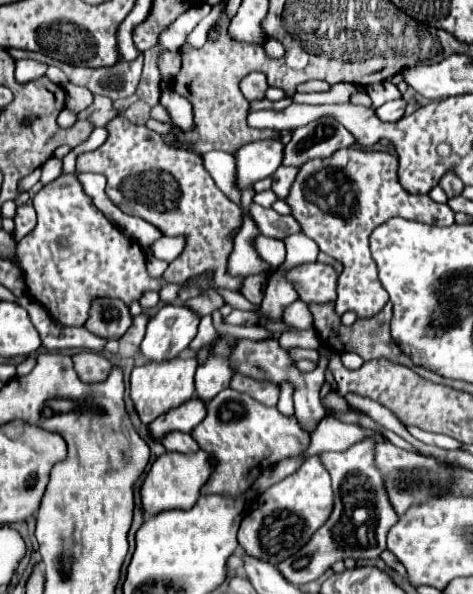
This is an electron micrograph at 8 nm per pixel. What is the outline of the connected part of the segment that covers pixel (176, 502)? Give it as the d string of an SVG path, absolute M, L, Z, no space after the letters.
M197 450L193 454L173 454L173 452L167 452L163 456L159 456L143 484L141 484L141 508L145 514L159 514L163 510L189 510L197 498L199 498L199 490L201 486L207 482L209 474L213 472L213 458L203 452L203 450Z

